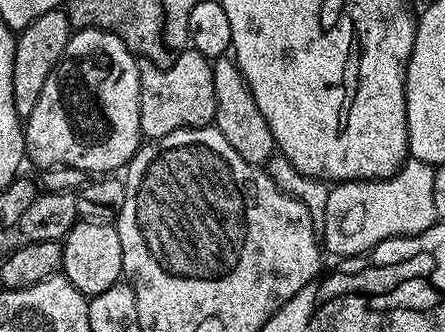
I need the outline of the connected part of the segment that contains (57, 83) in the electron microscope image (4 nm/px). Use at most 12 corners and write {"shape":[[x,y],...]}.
{"shape":[[77,29],[24,118],[37,167],[124,170],[138,58]]}

